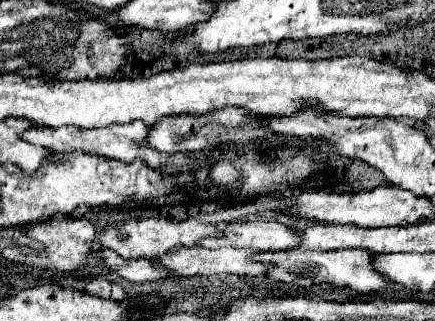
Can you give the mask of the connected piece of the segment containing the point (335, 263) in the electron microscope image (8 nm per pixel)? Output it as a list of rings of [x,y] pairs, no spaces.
[[[279,250],[279,252],[253,252],[251,260],[261,264],[273,264],[273,270],[267,276],[275,282],[285,282],[291,286],[311,286],[317,282],[329,282],[335,288],[351,288],[357,292],[377,292],[385,288],[383,276],[373,272],[369,264],[373,256],[365,250]]]

